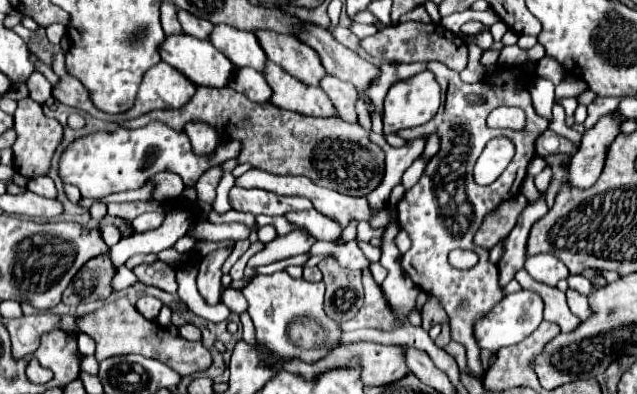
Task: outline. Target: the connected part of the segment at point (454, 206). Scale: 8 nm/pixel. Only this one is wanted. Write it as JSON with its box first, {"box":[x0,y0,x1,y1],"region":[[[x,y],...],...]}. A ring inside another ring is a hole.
{"box":[364,63,548,375],"region":[[[380,63],[378,65],[378,75],[376,81],[370,81],[364,89],[364,95],[368,95],[376,107],[378,113],[382,113],[382,101],[384,95],[388,93],[390,85],[400,79],[408,79],[422,69],[430,69],[440,87],[442,87],[442,105],[436,113],[436,117],[420,127],[400,131],[400,137],[422,137],[422,135],[432,135],[438,133],[442,137],[442,147],[440,151],[432,157],[428,167],[424,169],[420,181],[406,191],[404,199],[398,203],[398,223],[404,231],[408,231],[412,239],[412,247],[406,255],[402,255],[400,263],[404,273],[426,293],[436,295],[448,317],[450,317],[450,329],[452,329],[452,339],[458,343],[466,345],[468,351],[468,365],[474,375],[482,375],[482,363],[480,363],[480,347],[474,341],[474,321],[480,319],[488,309],[492,309],[504,295],[498,287],[498,265],[488,261],[490,251],[484,247],[474,245],[474,233],[480,229],[480,223],[492,209],[498,209],[504,201],[512,199],[518,195],[520,185],[526,177],[526,167],[530,159],[534,157],[534,141],[536,137],[546,131],[548,119],[538,115],[536,109],[532,107],[530,93],[526,89],[518,89],[518,69],[506,71],[504,67],[498,67],[494,73],[484,77],[480,83],[468,85],[462,83],[456,71],[446,69],[442,63],[410,63],[410,65],[400,65],[400,63]],[[468,95],[482,97],[482,103],[470,103]],[[502,105],[516,105],[526,111],[526,131],[518,133],[512,129],[490,129],[486,125],[486,117],[492,109],[502,107]],[[494,137],[508,137],[516,153],[508,165],[508,169],[492,183],[486,187],[480,187],[474,183],[472,169],[476,163],[476,157],[480,157],[484,145],[494,139]],[[452,249],[472,249],[480,255],[480,261],[472,269],[456,269],[448,263],[448,253]]]}

